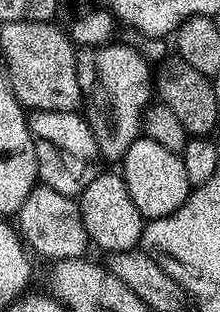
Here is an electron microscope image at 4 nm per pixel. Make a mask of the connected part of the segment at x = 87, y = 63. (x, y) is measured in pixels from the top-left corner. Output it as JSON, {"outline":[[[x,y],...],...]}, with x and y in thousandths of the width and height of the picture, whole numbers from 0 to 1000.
{"outline":[[[509,131],[459,151],[386,151],[345,173],[350,260],[377,301],[368,356],[473,513],[536,526],[586,465],[636,442],[650,362],[695,317],[695,215],[632,163]]]}

